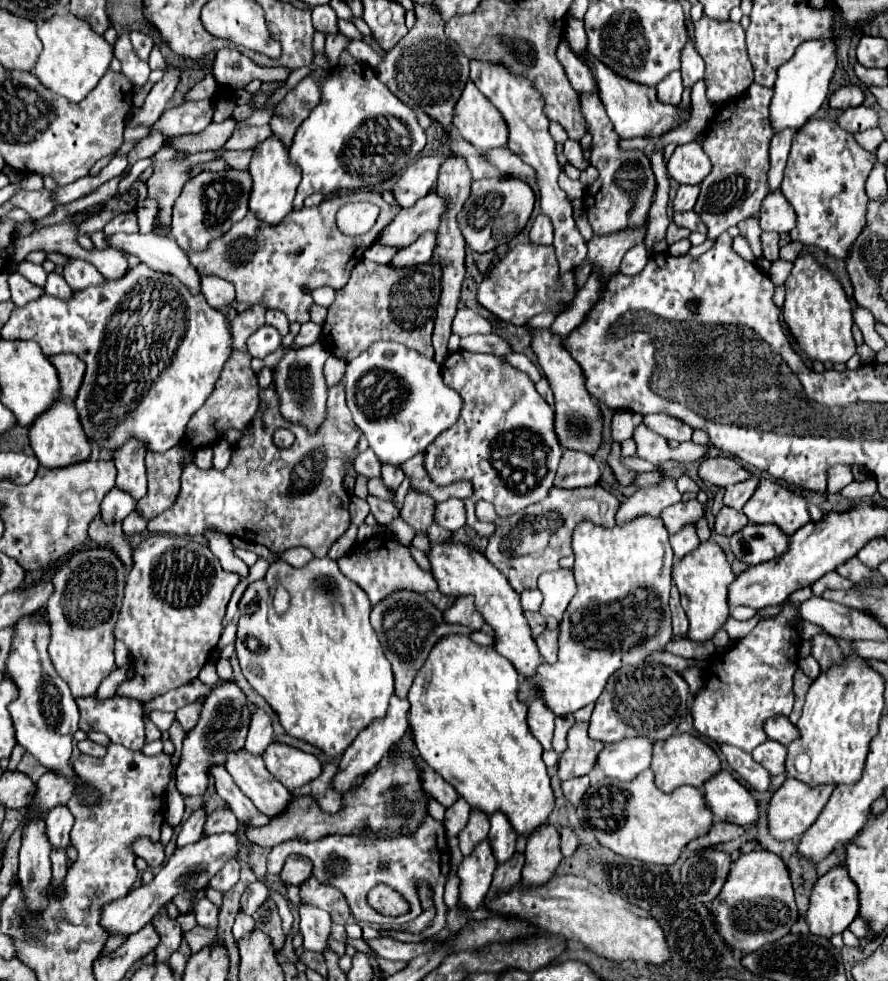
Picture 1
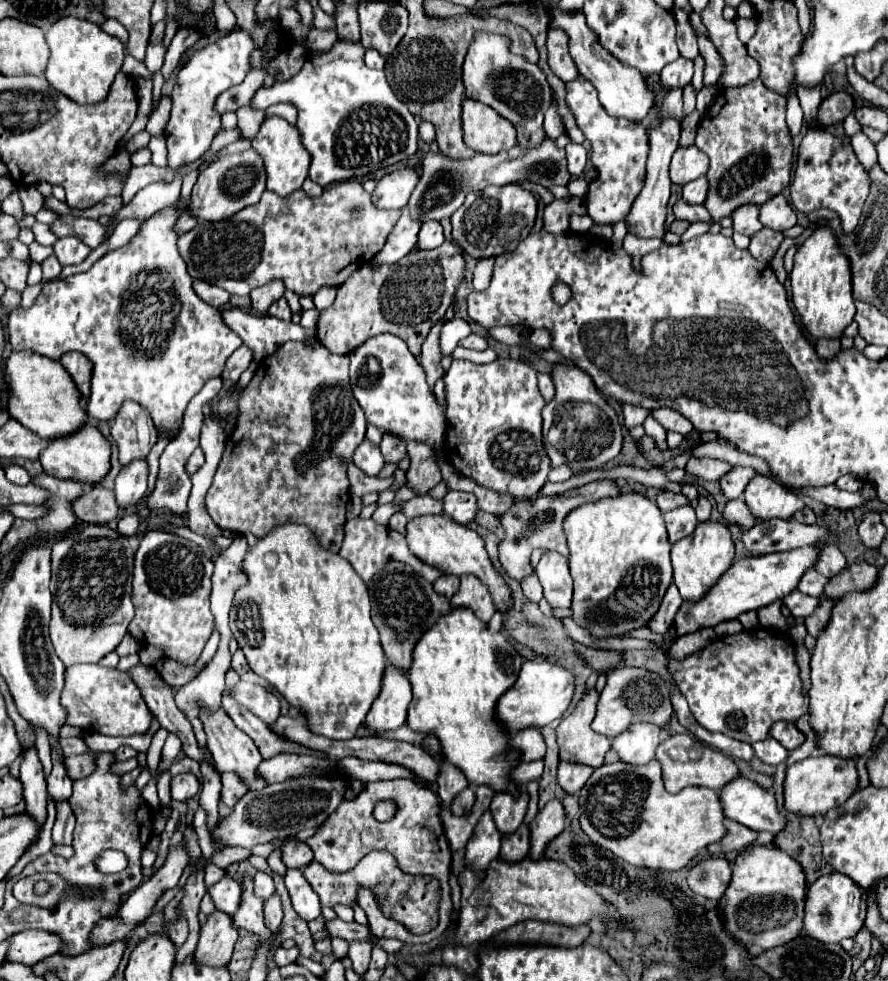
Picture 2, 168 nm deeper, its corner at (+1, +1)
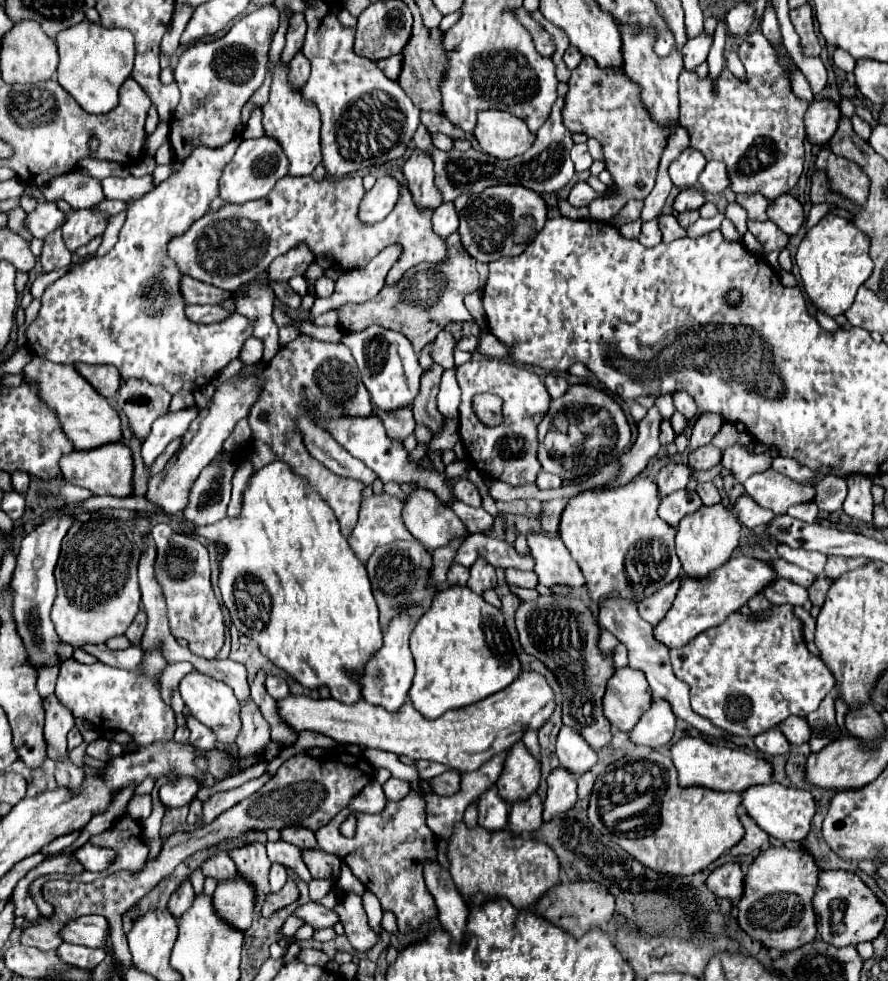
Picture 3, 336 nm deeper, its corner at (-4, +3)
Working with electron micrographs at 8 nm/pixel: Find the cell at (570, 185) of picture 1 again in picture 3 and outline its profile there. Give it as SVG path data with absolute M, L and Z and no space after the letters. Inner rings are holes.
M556 99L552 107L552 115L548 121L538 129L534 145L524 153L514 159L496 159L490 157L482 151L468 149L468 151L458 151L456 147L450 151L440 151L432 145L430 133L424 125L418 127L414 133L414 143L418 149L428 153L434 161L434 173L436 173L436 187L442 193L442 201L454 201L456 197L470 193L482 193L486 187L492 185L524 185L526 189L532 189L536 193L556 193L558 189L566 187L570 179L574 177L574 163L570 159L570 149L572 149L572 135L562 123L562 107L564 99Z

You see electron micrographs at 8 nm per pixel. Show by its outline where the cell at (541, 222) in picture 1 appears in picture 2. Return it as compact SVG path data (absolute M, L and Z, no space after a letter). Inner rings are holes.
M571 197L569 199L555 199L551 205L545 207L545 231L551 233L567 233L569 231L569 217L585 213L585 199Z

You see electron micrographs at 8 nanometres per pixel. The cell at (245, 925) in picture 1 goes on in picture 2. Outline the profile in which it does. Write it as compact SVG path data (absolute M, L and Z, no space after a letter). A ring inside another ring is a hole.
M225 873L215 885L211 885L207 889L207 893L211 895L211 899L215 903L215 909L225 911L229 915L233 915L239 909L241 887L239 887L239 883L229 873Z

